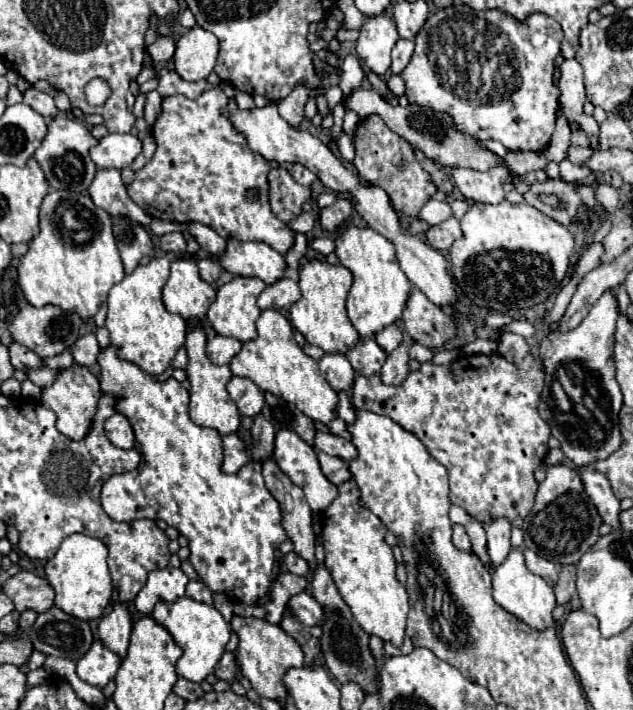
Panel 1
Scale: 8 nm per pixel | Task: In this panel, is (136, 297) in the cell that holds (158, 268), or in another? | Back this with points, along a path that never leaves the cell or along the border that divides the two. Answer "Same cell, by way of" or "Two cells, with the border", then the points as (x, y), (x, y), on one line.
Same cell, by way of (146, 275)

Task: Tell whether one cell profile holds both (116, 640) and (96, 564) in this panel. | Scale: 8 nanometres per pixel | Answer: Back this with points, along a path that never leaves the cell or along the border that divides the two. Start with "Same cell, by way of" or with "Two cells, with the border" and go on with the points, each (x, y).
Two cells, with the border (100, 620), (100, 618), (106, 612), (108, 612), (112, 606), (112, 596), (114, 595), (114, 590)

